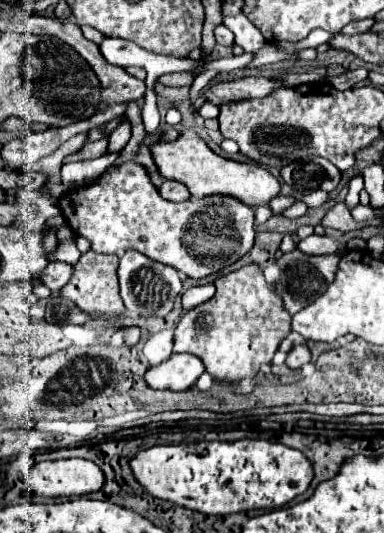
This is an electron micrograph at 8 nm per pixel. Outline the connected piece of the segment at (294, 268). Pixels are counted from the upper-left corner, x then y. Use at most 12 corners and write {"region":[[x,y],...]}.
{"region":[[299,248],[275,260],[275,288],[289,314],[319,298],[335,278],[339,254]]}

